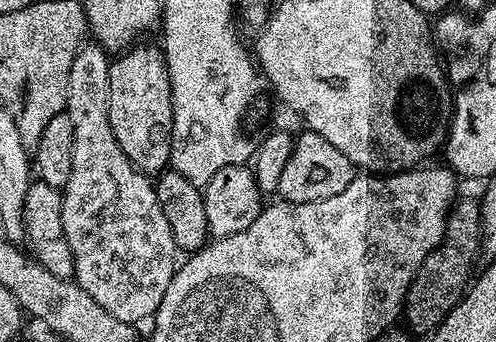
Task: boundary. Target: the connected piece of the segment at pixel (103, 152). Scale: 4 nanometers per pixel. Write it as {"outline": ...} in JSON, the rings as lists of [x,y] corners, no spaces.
{"outline":[[[88,42],[81,47],[78,55],[74,58],[74,66],[70,66],[70,82],[68,83],[68,106],[67,114],[70,122],[74,125],[74,146],[72,147],[72,165],[70,166],[70,178],[62,190],[60,197],[60,209],[62,210],[62,228],[66,234],[66,242],[70,242],[70,254],[74,258],[74,270],[72,275],[78,286],[106,310],[106,314],[114,314],[118,322],[126,322],[133,326],[139,325],[139,320],[151,321],[156,315],[158,306],[162,306],[162,294],[166,294],[166,286],[174,278],[178,267],[178,249],[174,242],[174,234],[170,234],[170,225],[166,222],[166,214],[162,214],[162,206],[158,206],[156,197],[156,185],[143,172],[137,170],[122,154],[122,146],[118,146],[118,138],[114,138],[114,130],[110,130],[110,56],[99,44]]]}

